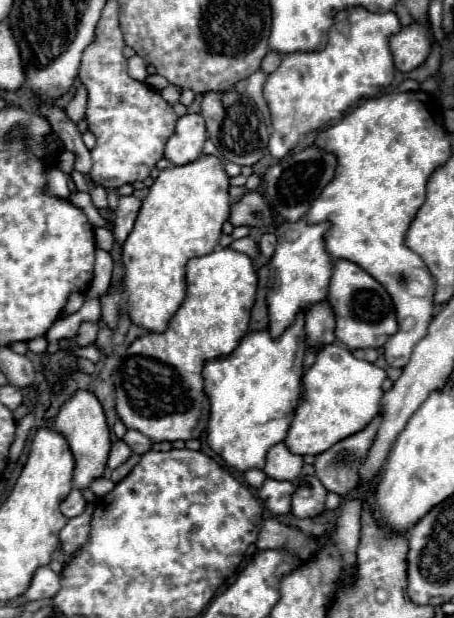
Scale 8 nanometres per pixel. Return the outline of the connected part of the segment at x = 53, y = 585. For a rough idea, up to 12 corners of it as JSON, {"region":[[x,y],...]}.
{"region":[[49,566],[35,572],[27,592],[19,598],[47,600],[59,590],[59,574]]}

